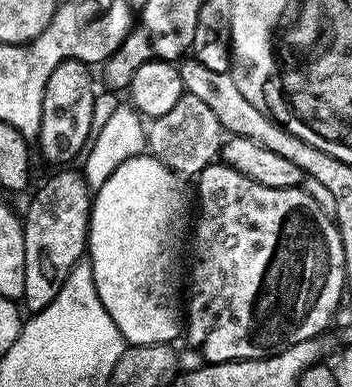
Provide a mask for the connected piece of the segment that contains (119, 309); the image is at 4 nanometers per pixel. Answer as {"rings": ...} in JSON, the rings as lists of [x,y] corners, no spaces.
{"rings":[[[142,153],[123,161],[107,181],[103,181],[96,188],[91,199],[91,210],[89,213],[89,241],[87,244],[87,261],[93,267],[93,280],[95,289],[99,293],[99,301],[103,301],[103,309],[111,313],[111,321],[119,329],[126,344],[135,347],[150,347],[156,343],[172,344],[173,339],[182,338],[183,335],[183,279],[181,283],[181,271],[177,268],[177,262],[181,259],[181,250],[185,247],[185,234],[191,231],[191,191],[185,188],[186,180],[175,174],[167,165],[163,165],[155,156]]]}

